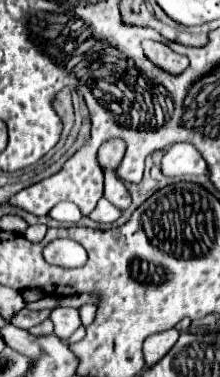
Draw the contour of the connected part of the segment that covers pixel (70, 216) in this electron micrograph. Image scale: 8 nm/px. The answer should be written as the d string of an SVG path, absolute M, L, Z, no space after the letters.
M58 203L50 211L50 217L54 217L56 221L62 221L62 223L76 223L82 217L82 213L74 203Z

